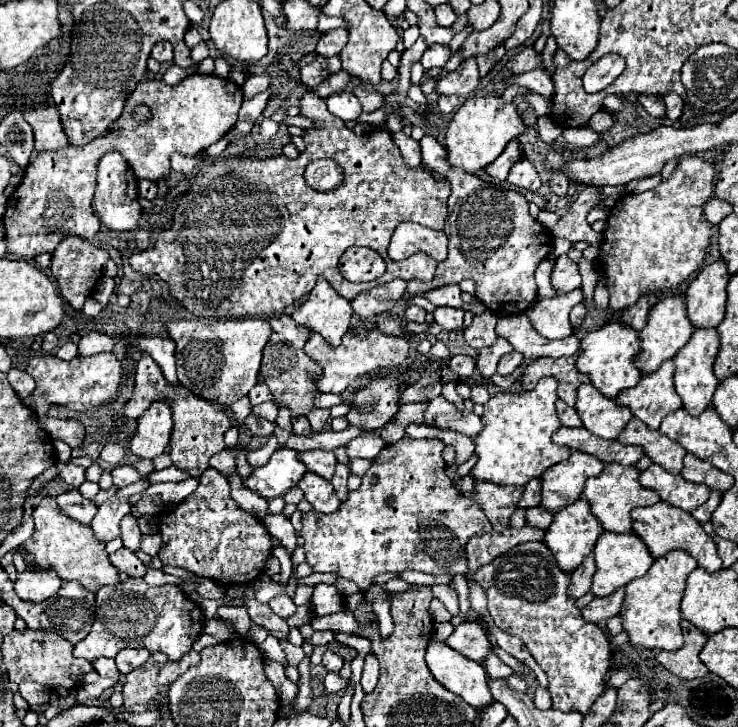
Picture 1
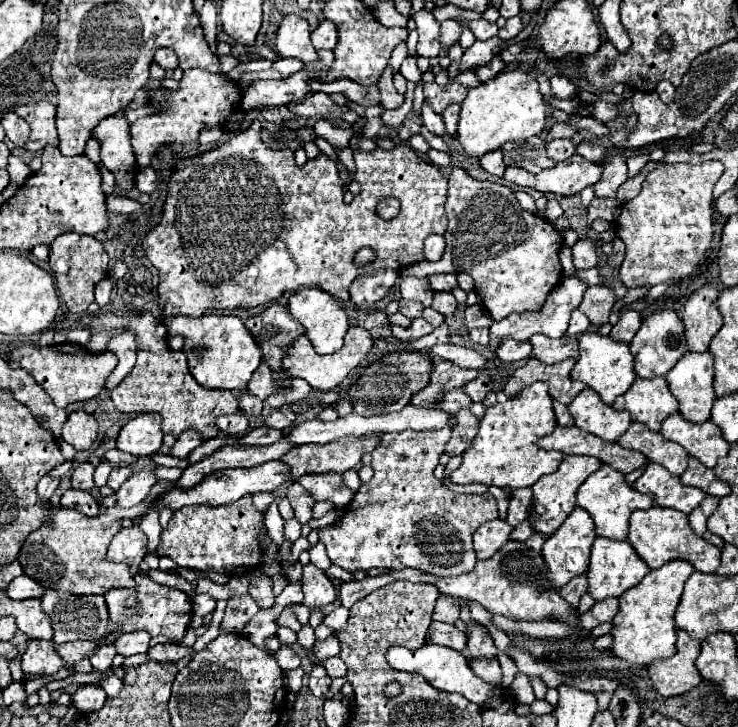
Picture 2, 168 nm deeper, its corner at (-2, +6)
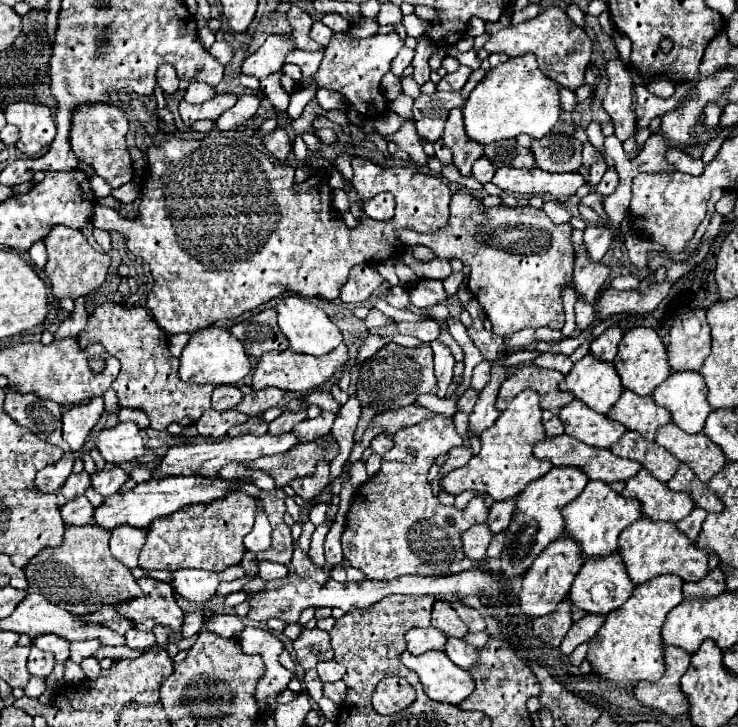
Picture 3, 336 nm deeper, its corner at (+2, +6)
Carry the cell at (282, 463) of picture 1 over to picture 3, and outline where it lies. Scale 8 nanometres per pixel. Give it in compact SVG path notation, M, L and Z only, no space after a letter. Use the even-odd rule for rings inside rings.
M166 477L162 481L146 481L138 483L132 491L126 491L124 495L116 493L104 497L104 503L94 511L94 519L104 529L114 529L116 525L146 529L154 519L170 515L176 509L216 501L220 497L226 497L230 491L236 491L234 489L236 485L250 485L250 483L252 483L250 479L222 479L222 477Z

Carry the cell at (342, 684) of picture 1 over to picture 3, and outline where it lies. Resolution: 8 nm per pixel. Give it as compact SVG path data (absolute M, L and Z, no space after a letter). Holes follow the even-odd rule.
M316 669L306 671L306 675L304 675L304 685L306 685L306 689L308 689L308 693L312 695L314 701L318 701L318 699L322 697L322 681L320 681Z

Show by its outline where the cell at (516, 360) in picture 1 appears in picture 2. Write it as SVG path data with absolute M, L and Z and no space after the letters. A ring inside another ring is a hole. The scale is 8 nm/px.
M500 339L500 345L496 349L496 355L500 361L512 363L512 361L522 361L532 353L530 341L516 341L516 339Z

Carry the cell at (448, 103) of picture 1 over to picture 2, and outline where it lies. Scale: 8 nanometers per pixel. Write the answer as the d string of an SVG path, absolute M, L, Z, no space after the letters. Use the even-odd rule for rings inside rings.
M450 105L444 113L444 123L446 123L446 129L448 129L448 135L450 137L456 137L456 125L458 125L458 113L460 113L460 107L458 105Z

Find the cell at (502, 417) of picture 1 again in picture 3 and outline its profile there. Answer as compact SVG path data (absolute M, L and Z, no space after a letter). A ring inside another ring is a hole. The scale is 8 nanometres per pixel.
M524 389L522 393L518 393L510 401L508 409L500 413L492 429L486 429L486 433L482 433L480 439L482 439L480 453L474 455L464 467L458 467L444 477L442 487L448 493L458 495L470 489L476 493L488 493L494 501L504 501L520 495L530 481L544 477L552 469L550 461L536 459L532 453L534 445L546 439L544 425L542 425L540 395L534 389Z

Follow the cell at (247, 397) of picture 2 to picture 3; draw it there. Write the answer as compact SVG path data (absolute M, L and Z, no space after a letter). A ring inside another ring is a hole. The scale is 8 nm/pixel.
M220 385L212 393L212 409L216 409L216 411L234 409L234 405L242 403L242 399L244 399L244 395L242 395L242 391L238 387Z

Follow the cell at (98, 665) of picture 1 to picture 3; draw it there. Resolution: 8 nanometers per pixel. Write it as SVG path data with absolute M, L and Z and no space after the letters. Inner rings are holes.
M94 639L92 641L74 641L74 643L70 643L70 659L74 663L82 663L82 659L92 657L100 647L102 647L102 643L94 641Z

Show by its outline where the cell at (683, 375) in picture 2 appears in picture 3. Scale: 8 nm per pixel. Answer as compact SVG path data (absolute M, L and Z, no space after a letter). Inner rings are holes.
M698 371L672 373L654 391L654 401L672 413L672 421L686 433L700 433L708 413L706 383Z

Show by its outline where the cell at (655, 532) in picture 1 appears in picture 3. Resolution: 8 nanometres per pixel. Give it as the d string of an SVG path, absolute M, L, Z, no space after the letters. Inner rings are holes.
M640 517L620 533L618 553L622 555L634 585L646 583L662 573L680 575L684 581L700 581L708 575L708 553L702 553L698 545L688 541L676 525L670 525L670 521L646 521L646 517Z

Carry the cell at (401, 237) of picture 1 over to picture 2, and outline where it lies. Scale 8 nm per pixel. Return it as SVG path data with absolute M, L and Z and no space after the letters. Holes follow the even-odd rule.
M430 235L424 243L424 257L426 261L438 261L444 253L444 237L442 235Z

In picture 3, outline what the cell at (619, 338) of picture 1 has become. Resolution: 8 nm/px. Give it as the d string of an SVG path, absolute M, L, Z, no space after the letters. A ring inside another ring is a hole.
M592 353L574 363L572 371L558 385L562 391L572 391L580 401L598 413L608 413L622 393L620 377L612 363L606 363Z

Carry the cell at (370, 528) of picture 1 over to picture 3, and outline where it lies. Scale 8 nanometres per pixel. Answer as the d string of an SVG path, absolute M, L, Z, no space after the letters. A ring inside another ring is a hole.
M428 419L410 429L400 429L392 437L394 447L384 453L380 471L368 479L362 487L356 489L352 497L350 511L346 515L346 529L342 533L344 559L360 569L368 579L396 579L406 573L414 575L454 575L462 571L462 533L476 523L486 523L488 507L480 495L474 495L464 509L456 505L442 505L438 497L432 493L432 485L426 475L432 467L434 459L442 453L448 453L452 447L462 445L462 437L458 435L452 419Z

